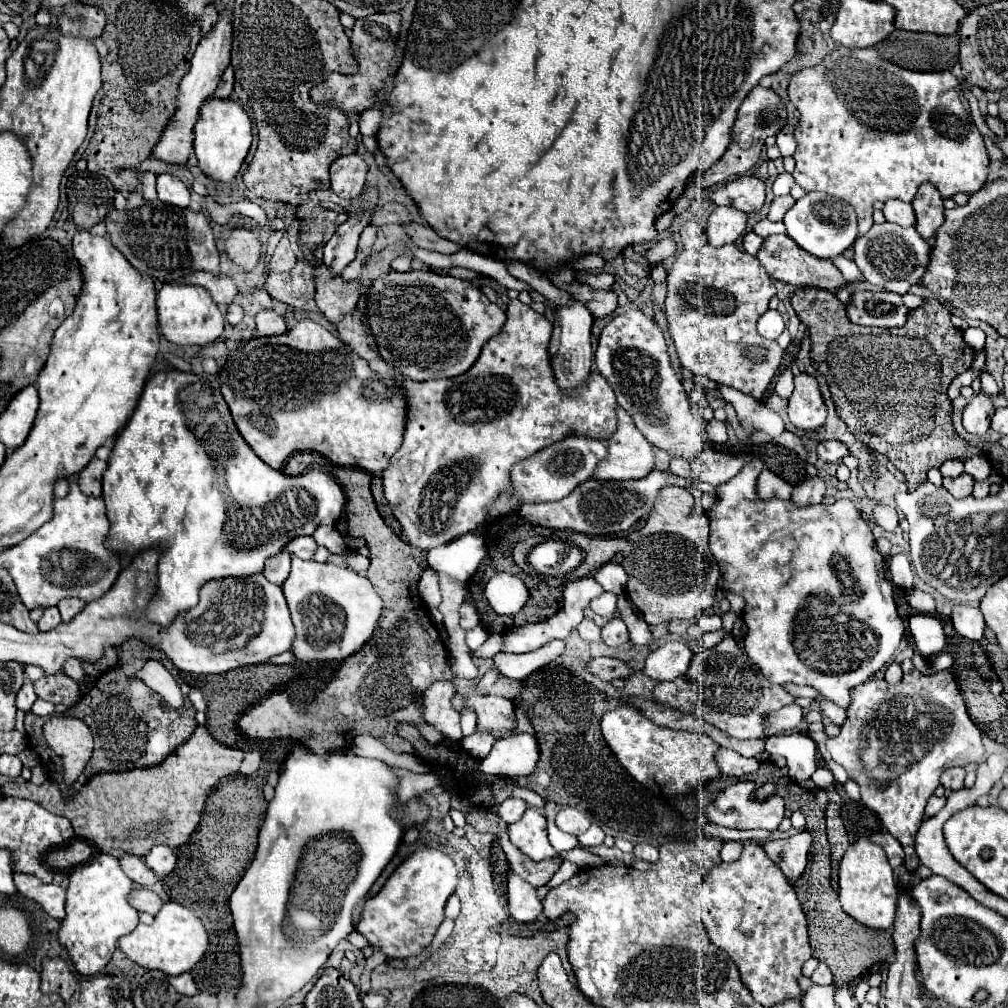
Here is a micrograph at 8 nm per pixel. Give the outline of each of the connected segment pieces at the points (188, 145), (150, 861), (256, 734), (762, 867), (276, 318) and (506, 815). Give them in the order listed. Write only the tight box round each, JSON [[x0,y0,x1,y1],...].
[[153,11,233,163],[143,845,177,879],[239,453,451,753],[693,843,811,1007],[255,311,287,337],[499,797,527,823]]

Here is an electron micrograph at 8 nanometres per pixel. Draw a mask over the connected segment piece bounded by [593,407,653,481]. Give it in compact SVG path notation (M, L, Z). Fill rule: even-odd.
M617 407L617 429L607 439L609 455L597 465L593 479L641 479L653 469L653 447L633 425L633 419L625 409Z

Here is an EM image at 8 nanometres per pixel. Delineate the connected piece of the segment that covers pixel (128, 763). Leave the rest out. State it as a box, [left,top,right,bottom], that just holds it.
[67,639,197,791]

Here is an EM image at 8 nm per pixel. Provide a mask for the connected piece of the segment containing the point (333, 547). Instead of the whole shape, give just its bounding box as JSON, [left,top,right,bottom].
[313,525,347,555]

